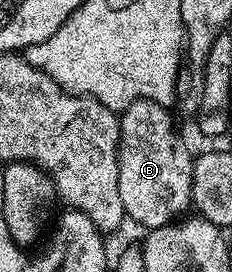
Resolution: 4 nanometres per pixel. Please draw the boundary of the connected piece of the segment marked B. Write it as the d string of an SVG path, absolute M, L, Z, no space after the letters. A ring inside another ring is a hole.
M141 100L136 102L132 106L125 108L119 115L120 119L120 163L118 164L118 192L122 195L122 208L124 209L125 215L129 219L132 218L137 222L138 225L144 226L145 231L157 230L159 226L169 226L171 222L177 221L185 213L184 209L191 207L192 203L192 166L194 161L194 154L187 150L186 147L180 143L178 135L172 131L172 118L168 115L169 107L167 105L150 102L147 100Z

